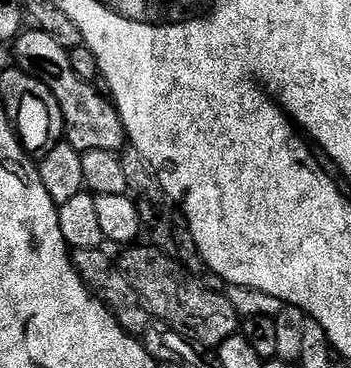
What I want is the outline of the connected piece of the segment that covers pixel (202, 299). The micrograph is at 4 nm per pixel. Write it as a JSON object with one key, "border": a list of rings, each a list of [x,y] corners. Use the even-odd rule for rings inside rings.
{"border":[[[129,245],[122,251],[125,252],[121,255],[119,269],[131,289],[135,289],[141,304],[158,324],[170,323],[173,327],[181,327],[180,334],[198,348],[216,349],[223,341],[238,334],[239,316],[235,305],[231,305],[224,293],[217,292],[216,295],[215,292],[208,291],[199,280],[192,279],[177,264],[176,258],[164,256],[148,245]]]}

